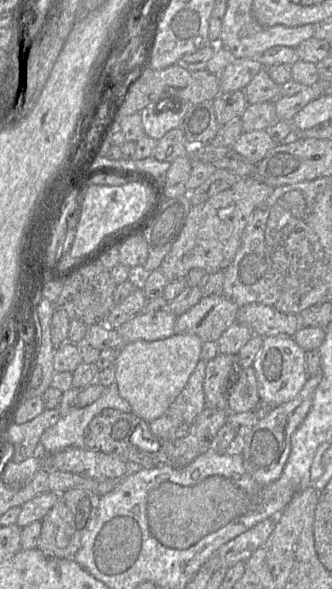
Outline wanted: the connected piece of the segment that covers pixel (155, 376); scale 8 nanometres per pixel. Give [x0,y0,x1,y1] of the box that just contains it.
[115,334,203,422]

